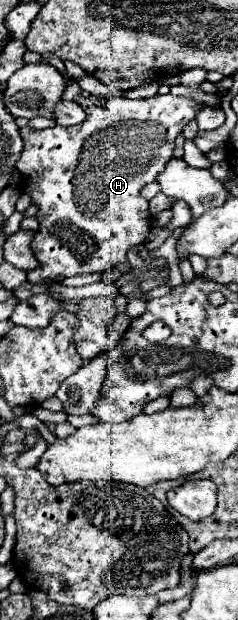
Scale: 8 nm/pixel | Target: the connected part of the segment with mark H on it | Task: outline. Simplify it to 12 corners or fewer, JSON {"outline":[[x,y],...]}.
{"outline":[[74,101],[86,121],[20,129],[40,267],[124,263],[140,195],[198,103]]}

